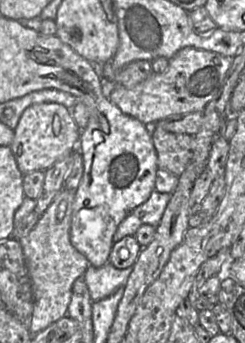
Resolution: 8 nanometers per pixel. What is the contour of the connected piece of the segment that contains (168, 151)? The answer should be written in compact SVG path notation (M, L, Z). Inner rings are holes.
M156 126L151 139L157 153L157 167L181 175L193 155L193 135L168 132Z

